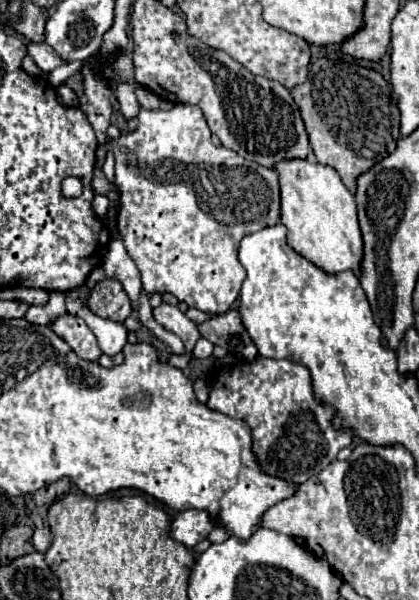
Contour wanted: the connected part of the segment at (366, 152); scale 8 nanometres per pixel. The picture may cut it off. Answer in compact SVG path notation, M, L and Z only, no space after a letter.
M320 58L310 64L306 82L292 88L292 96L302 112L316 160L334 168L352 194L356 192L356 178L390 154L390 132L392 150L396 148L400 120L392 114L392 88L378 72L356 62Z

